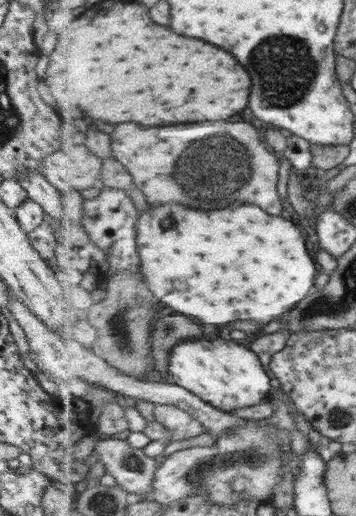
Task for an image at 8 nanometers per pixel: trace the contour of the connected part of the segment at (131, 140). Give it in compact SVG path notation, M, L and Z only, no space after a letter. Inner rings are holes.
M204 121L172 127L126 123L118 125L112 137L114 156L129 169L149 204L185 203L193 209L216 211L216 207L248 201L272 211L272 215L284 213L278 186L283 154L272 149L272 143L264 138L264 129L258 125L244 121Z

